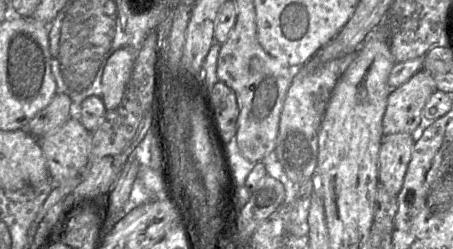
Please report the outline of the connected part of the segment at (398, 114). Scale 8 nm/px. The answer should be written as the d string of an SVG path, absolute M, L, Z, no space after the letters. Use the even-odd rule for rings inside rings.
M425 69L392 89L382 119L383 136L395 133L412 135L421 121L428 98L435 90L434 79Z

